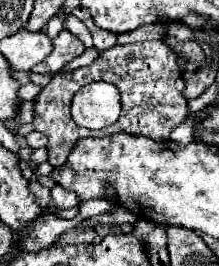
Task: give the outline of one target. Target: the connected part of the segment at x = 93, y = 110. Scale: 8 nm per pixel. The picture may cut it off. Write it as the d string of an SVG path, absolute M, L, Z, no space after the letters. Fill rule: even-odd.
M93 82L85 88L79 90L79 96L73 98L73 106L71 106L71 116L73 120L83 126L83 128L89 128L89 130L99 130L99 128L105 128L105 126L111 126L117 122L121 114L121 100L119 100L119 94L117 94L117 88L113 84L107 84L107 82Z

